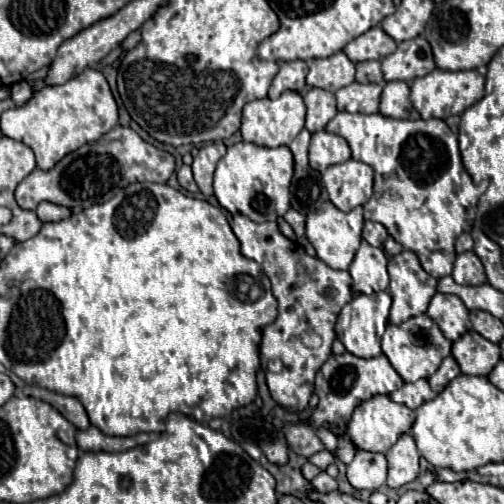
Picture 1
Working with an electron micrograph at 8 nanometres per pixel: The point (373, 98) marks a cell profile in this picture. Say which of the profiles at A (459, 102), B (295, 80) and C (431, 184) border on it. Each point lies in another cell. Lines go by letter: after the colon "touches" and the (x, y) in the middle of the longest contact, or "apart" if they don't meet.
A: apart
B: apart
C: touches (358, 112)

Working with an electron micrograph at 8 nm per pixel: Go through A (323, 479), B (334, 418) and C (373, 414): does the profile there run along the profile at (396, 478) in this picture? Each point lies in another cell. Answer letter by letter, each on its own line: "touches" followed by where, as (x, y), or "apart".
A: apart
B: apart
C: touches (395, 442)

